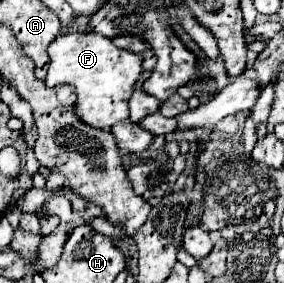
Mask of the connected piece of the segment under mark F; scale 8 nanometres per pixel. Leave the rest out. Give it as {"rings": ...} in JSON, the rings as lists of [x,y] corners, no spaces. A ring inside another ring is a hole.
{"rings":[[[71,31],[59,35],[47,49],[49,53],[49,73],[47,87],[73,85],[77,89],[77,115],[91,127],[111,129],[115,123],[129,117],[129,97],[135,91],[137,81],[141,81],[141,55],[125,51],[113,45],[111,39],[97,33]]]}

